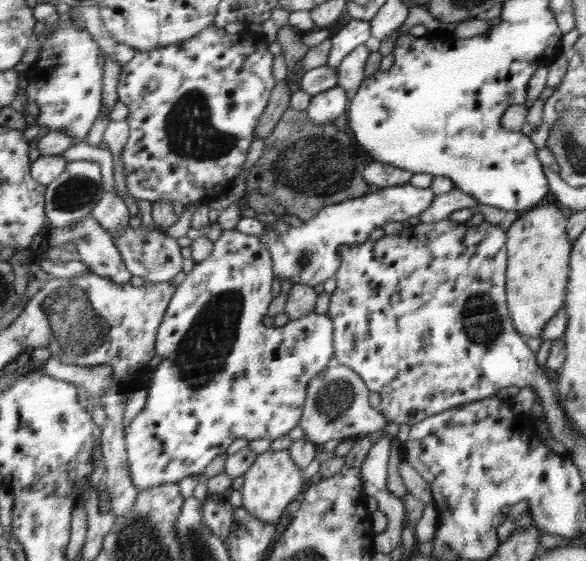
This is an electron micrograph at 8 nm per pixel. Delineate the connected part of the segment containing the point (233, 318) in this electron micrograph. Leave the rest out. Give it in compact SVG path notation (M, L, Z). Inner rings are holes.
M233 228L221 232L221 236L214 242L211 256L207 260L195 264L192 271L186 274L185 280L177 287L177 293L170 299L169 309L166 310L165 317L158 327L157 354L161 357L161 362L153 369L150 377L146 408L125 429L124 442L128 470L132 482L138 490L149 489L153 485L159 485L159 483L176 484L185 477L203 473L207 463L211 463L217 455L225 453L225 449L235 439L245 437L249 442L254 439L270 439L273 441L278 437L283 437L299 425L305 405L307 383L319 371L323 371L329 360L334 356L334 324L328 314L318 314L313 311L300 319L301 325L295 325L295 339L269 339L269 337L265 337L261 321L267 315L267 305L271 301L273 271L270 251L263 245L260 237L247 235Z

